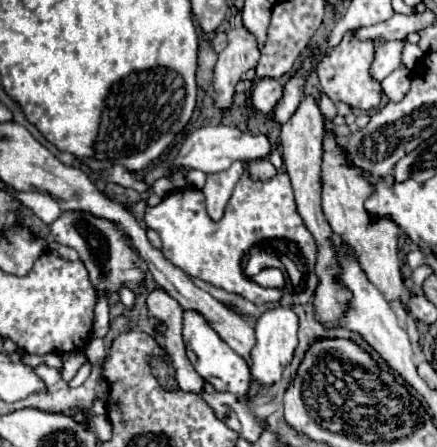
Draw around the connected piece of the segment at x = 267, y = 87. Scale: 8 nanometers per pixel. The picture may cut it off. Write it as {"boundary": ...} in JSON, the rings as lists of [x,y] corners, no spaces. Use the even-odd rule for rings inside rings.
{"boundary":[[[274,78],[256,80],[250,93],[252,108],[256,112],[270,116],[274,112],[274,104],[278,104],[278,100],[282,98],[282,92],[284,92],[284,86]]]}

